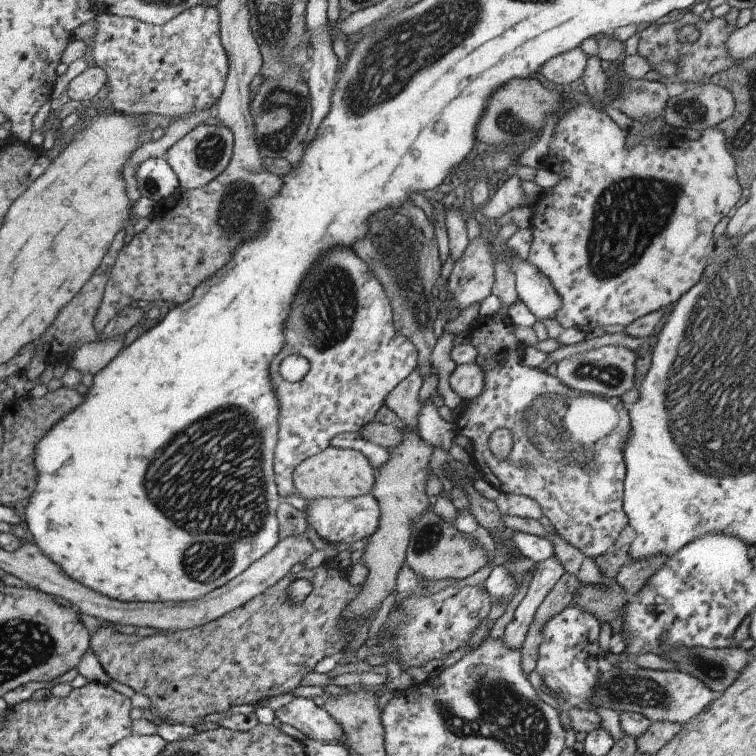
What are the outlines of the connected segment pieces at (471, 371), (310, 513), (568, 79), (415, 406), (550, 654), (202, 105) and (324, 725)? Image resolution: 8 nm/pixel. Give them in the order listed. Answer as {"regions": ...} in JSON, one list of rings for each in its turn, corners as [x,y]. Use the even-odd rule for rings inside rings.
{"regions":[[[[475,363],[455,365],[449,374],[449,388],[464,401],[474,399],[483,390],[484,374]]],[[[365,493],[358,497],[319,497],[311,499],[305,506],[306,522],[309,528],[325,542],[334,546],[338,542],[351,544],[355,540],[368,537],[378,525],[378,504],[373,495]]],[[[575,47],[544,62],[538,71],[549,82],[566,88],[573,80],[577,80],[583,74],[587,57],[579,47]]],[[[415,368],[410,375],[396,384],[384,398],[384,405],[397,415],[397,425],[405,431],[416,432],[416,416],[421,406],[418,401],[418,392],[422,378],[418,369]]],[[[567,604],[559,612],[545,623],[542,630],[534,668],[543,679],[541,688],[557,698],[564,707],[577,707],[589,711],[593,709],[601,717],[600,728],[605,729],[614,740],[617,740],[625,735],[620,727],[618,714],[611,709],[597,709],[590,706],[592,686],[598,675],[596,663],[598,622],[591,615],[571,604]]],[[[206,5],[192,6],[160,25],[99,12],[89,22],[97,25],[97,32],[86,57],[90,64],[100,66],[106,72],[105,85],[109,90],[107,98],[112,104],[112,110],[128,115],[151,113],[179,117],[207,111],[210,107],[215,109],[228,71],[228,60],[221,44],[218,22],[218,10],[215,7],[207,8]]],[[[293,697],[290,702],[273,711],[280,723],[289,724],[305,734],[309,739],[321,742],[342,740],[342,728],[311,699]]]]}

